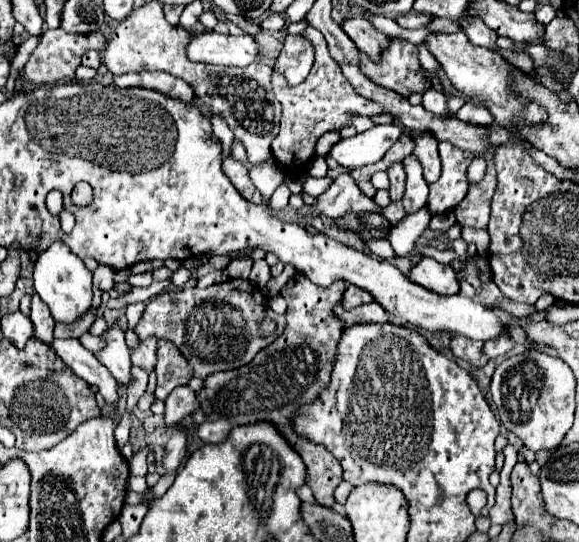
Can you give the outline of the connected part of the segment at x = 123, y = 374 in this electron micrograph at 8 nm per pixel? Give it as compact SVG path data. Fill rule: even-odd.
M120 323L110 325L100 337L104 339L106 345L104 349L94 353L96 359L110 369L116 381L128 383L130 381L130 349L124 341L124 331Z

